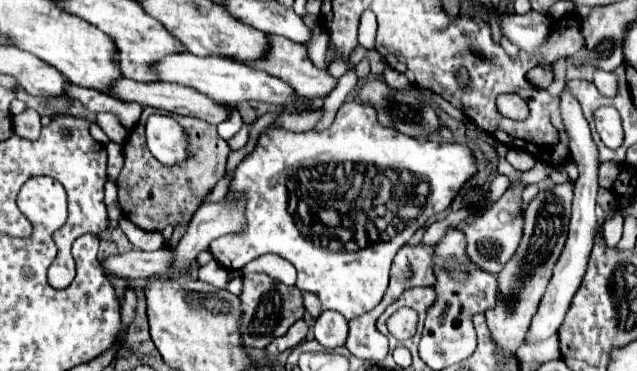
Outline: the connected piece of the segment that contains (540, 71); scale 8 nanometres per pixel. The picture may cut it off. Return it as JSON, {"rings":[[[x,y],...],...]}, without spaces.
{"rings":[[[534,67],[527,74],[529,82],[536,88],[547,89],[555,79],[554,70],[545,70],[541,67]]]}

